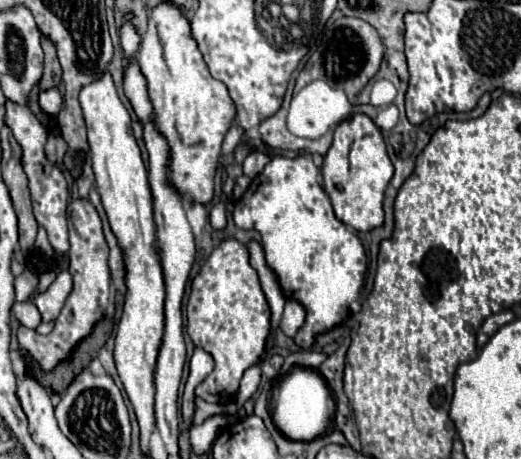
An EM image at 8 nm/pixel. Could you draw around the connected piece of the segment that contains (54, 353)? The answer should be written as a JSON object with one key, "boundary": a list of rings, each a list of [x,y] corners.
{"boundary":[[[74,199],[67,206],[67,224],[70,229],[70,275],[74,279],[74,289],[68,295],[62,313],[58,315],[52,333],[38,335],[34,329],[24,325],[18,327],[18,343],[40,363],[44,371],[54,369],[62,359],[70,355],[80,339],[90,335],[94,323],[98,323],[108,307],[110,295],[110,269],[108,269],[108,243],[102,233],[102,219],[96,207],[88,199]]]}

